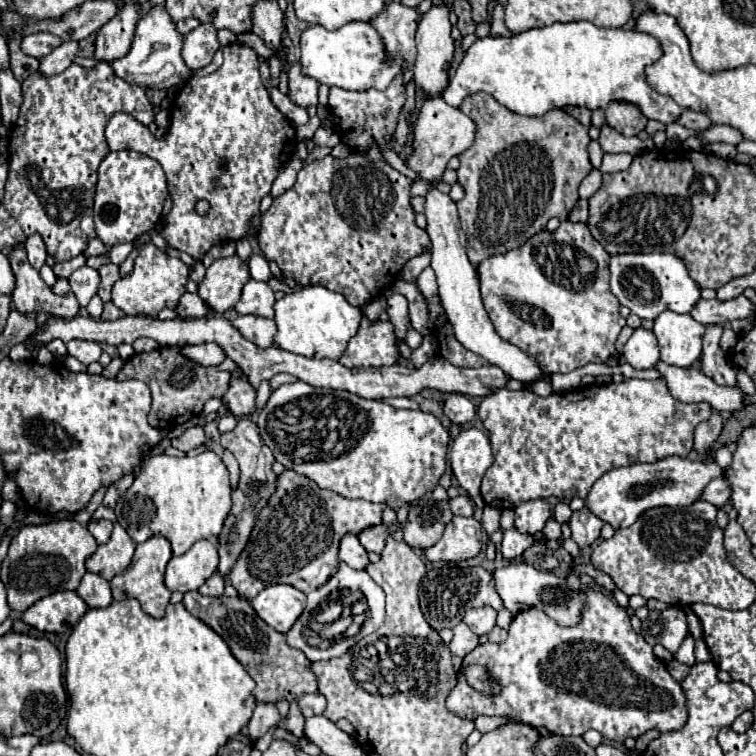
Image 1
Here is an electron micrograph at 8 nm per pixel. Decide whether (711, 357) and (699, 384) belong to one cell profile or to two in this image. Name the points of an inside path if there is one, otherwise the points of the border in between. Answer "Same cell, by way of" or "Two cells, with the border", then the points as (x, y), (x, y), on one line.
Two cells, with the border (698, 366), (707, 377), (710, 377), (711, 379), (713, 379), (713, 381), (715, 381), (715, 383), (718, 383), (719, 385), (733, 386), (737, 384)

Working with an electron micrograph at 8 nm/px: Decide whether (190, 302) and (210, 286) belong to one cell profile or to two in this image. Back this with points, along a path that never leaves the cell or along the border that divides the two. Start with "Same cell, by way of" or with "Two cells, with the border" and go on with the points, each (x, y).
Two cells, with the border (197, 293), (215, 313)

